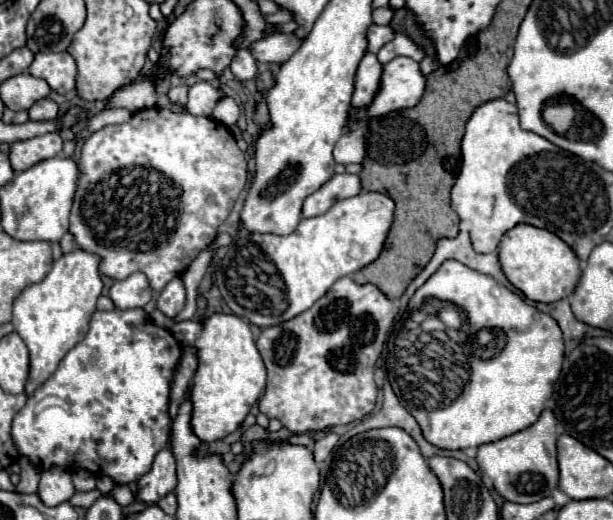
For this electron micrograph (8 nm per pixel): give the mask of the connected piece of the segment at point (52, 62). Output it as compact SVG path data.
M49 52L49 54L35 54L29 72L37 78L47 80L51 90L59 94L67 94L75 88L77 66L69 52Z

